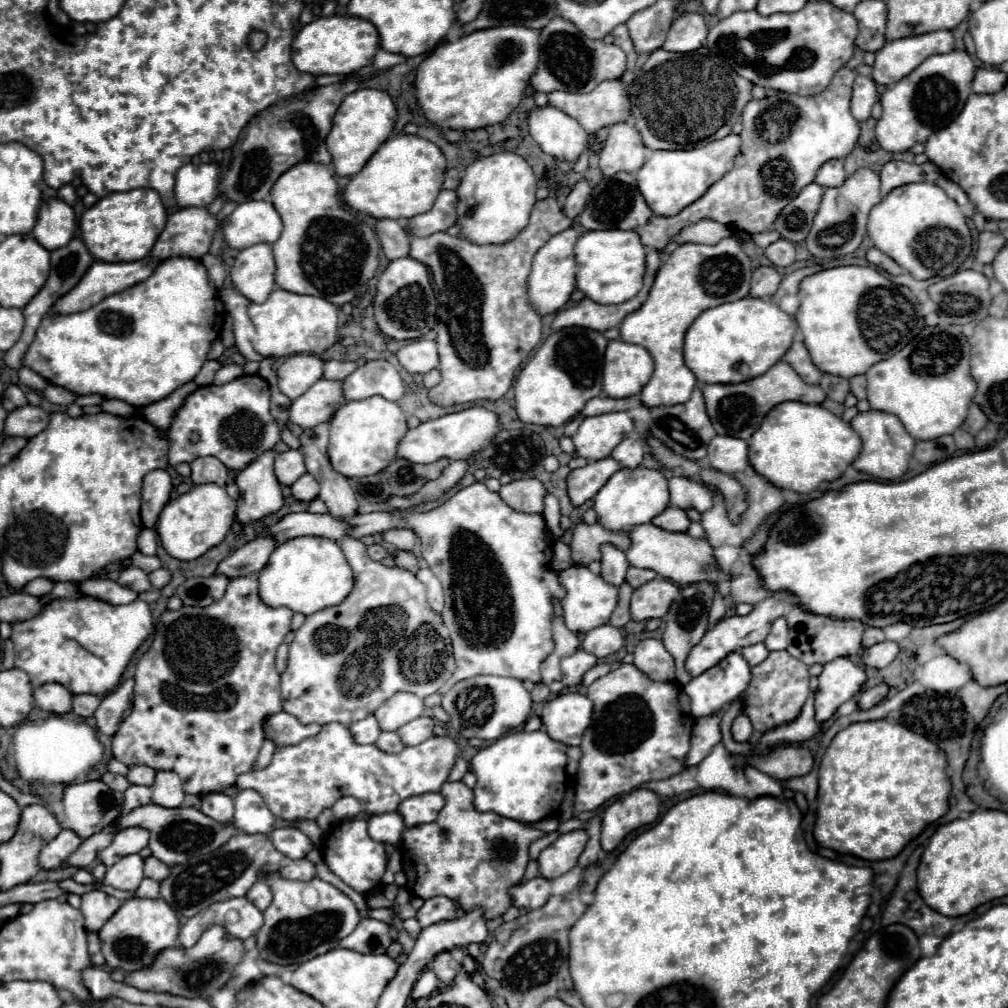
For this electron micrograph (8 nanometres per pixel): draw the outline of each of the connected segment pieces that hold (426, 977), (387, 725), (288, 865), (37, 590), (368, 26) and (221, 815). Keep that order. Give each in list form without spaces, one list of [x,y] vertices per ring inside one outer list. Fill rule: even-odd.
[[[425,970],[423,974],[421,974],[421,978],[415,982],[415,986],[413,986],[413,992],[411,992],[411,998],[413,1000],[419,1000],[419,998],[425,998],[425,996],[429,996],[435,988],[439,986],[439,980],[437,980],[437,976],[433,974],[433,972],[429,972],[429,970]]]
[[[397,692],[393,698],[383,702],[381,708],[375,710],[375,718],[381,730],[397,730],[407,722],[419,718],[423,712],[423,700],[411,692]]]
[[[301,858],[301,860],[291,860],[291,862],[285,862],[283,868],[279,870],[279,874],[283,878],[289,878],[289,880],[311,880],[317,872],[315,872],[315,864],[311,864],[309,860]]]
[[[41,578],[41,580],[31,580],[31,582],[23,588],[23,592],[31,594],[31,596],[37,596],[37,598],[49,594],[51,590],[53,590],[53,582],[51,582],[51,580],[45,580],[45,578]]]
[[[329,16],[329,18],[317,18],[311,24],[303,26],[295,36],[291,48],[293,48],[293,64],[297,70],[309,72],[313,76],[321,74],[347,76],[373,62],[373,56],[379,48],[379,34],[375,26],[363,18]]]
[[[221,792],[205,794],[201,812],[213,816],[213,820],[231,820],[233,818],[233,798]]]

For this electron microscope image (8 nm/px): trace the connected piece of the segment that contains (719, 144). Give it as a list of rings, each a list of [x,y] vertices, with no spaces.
[[[729,134],[723,140],[713,140],[693,150],[655,150],[637,172],[637,186],[641,188],[645,200],[649,200],[649,208],[653,208],[655,214],[675,216],[685,206],[693,204],[693,200],[703,196],[705,190],[725,172],[729,172],[739,146],[741,136]]]

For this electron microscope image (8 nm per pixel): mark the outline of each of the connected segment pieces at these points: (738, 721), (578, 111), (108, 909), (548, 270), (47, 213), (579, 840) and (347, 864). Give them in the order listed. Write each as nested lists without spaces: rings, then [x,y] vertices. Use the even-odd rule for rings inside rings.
[[[741,714],[741,716],[737,716],[733,720],[733,724],[731,724],[731,736],[733,736],[735,742],[747,742],[753,736],[751,720],[745,714]]]
[[[607,80],[587,94],[551,92],[549,104],[575,118],[589,136],[593,136],[603,126],[625,122],[631,116],[631,106],[619,80]]]
[[[93,890],[81,896],[81,912],[85,916],[85,928],[89,932],[99,932],[101,926],[119,910],[121,902],[105,892]]]
[[[567,228],[567,230],[559,232],[557,236],[553,236],[533,258],[533,270],[531,270],[529,282],[527,282],[527,296],[529,296],[529,304],[533,306],[533,310],[539,316],[559,312],[567,304],[567,300],[575,288],[573,244],[577,238],[579,238],[579,232],[573,228]]]
[[[49,198],[41,204],[33,236],[43,248],[47,250],[63,248],[73,238],[73,230],[75,230],[75,212],[67,202],[59,198]]]
[[[575,830],[569,834],[561,834],[553,844],[549,844],[539,854],[539,876],[547,880],[555,880],[563,876],[565,872],[573,870],[577,866],[577,860],[587,844],[587,832]]]
[[[351,818],[341,822],[337,828],[333,828],[327,834],[323,844],[323,862],[355,892],[371,894],[371,892],[379,892],[383,886],[381,878],[387,870],[387,852],[383,842],[377,842],[369,836],[367,822],[363,818]]]

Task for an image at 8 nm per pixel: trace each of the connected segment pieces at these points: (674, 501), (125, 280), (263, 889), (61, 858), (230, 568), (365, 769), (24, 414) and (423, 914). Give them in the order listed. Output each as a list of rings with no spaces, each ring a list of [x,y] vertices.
[[[673,476],[669,480],[669,494],[671,494],[671,506],[677,506],[681,510],[695,508],[699,512],[705,512],[713,506],[711,490],[685,476]]]
[[[147,256],[143,260],[137,260],[137,262],[117,262],[117,264],[93,262],[89,272],[85,274],[85,280],[81,280],[81,284],[77,284],[77,288],[73,288],[73,292],[69,292],[69,296],[65,296],[65,300],[57,300],[57,304],[53,306],[53,312],[69,314],[69,312],[85,310],[85,308],[101,302],[105,296],[123,292],[125,288],[131,288],[133,284],[139,284],[139,282],[147,280],[155,272],[157,266],[159,266],[159,260],[155,260],[151,256]]]
[[[259,880],[259,882],[255,882],[255,884],[251,886],[251,890],[247,892],[247,900],[251,900],[251,902],[263,912],[263,910],[267,910],[269,904],[273,902],[273,892],[271,892],[271,888],[269,888],[267,882]]]
[[[61,830],[59,836],[49,842],[47,846],[43,846],[41,854],[39,854],[39,866],[43,870],[55,870],[57,866],[65,866],[69,854],[73,854],[81,844],[81,838],[75,832],[69,830]]]
[[[255,538],[241,546],[239,550],[231,552],[223,562],[219,562],[215,574],[223,574],[227,578],[239,578],[239,576],[249,576],[257,574],[269,560],[269,554],[275,550],[273,540],[261,540]]]
[[[331,722],[317,736],[305,738],[295,746],[277,748],[267,768],[241,774],[235,782],[239,790],[257,790],[267,808],[283,820],[315,820],[341,796],[353,796],[367,814],[391,812],[405,798],[439,792],[457,758],[457,742],[449,736],[431,736],[419,746],[405,746],[399,754],[381,752],[377,746],[355,744],[347,726]]]
[[[27,404],[25,408],[17,408],[7,414],[5,420],[5,436],[23,436],[33,438],[39,432],[43,432],[49,424],[49,414],[39,408]]]
[[[435,896],[435,898],[425,900],[425,904],[417,912],[417,920],[419,920],[421,928],[431,926],[431,924],[441,922],[441,920],[451,920],[455,916],[457,916],[455,902],[447,896]]]

